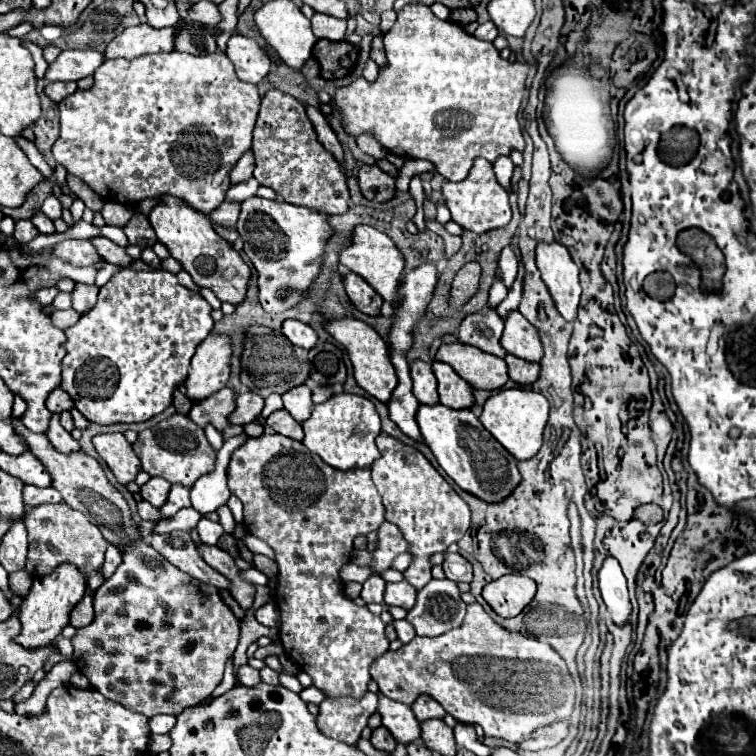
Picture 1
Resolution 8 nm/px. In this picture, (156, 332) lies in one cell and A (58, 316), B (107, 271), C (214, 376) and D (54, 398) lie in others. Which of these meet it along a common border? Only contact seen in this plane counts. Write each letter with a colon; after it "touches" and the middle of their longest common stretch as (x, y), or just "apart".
A: touches (74, 324)
B: touches (112, 276)
C: touches (191, 359)
D: touches (68, 395)

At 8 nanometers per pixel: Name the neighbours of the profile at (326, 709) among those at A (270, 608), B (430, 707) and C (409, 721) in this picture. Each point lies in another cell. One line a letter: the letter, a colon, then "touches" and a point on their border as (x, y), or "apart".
A: apart
B: apart
C: touches (377, 702)

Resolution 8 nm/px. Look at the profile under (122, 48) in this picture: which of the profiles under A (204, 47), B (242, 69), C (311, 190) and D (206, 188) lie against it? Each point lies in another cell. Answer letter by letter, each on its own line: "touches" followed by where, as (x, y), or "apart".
A: touches (173, 38)
B: apart
C: apart
D: touches (138, 57)

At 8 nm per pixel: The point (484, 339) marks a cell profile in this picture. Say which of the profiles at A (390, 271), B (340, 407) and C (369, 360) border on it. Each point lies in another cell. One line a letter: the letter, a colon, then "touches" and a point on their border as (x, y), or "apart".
A: apart
B: apart
C: apart

